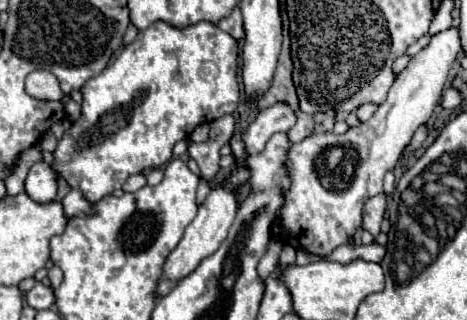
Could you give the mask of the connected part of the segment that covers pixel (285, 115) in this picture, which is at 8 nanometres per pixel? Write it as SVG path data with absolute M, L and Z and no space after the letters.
M278 102L278 104L270 106L270 108L266 108L244 130L244 134L242 134L244 152L246 154L260 154L272 134L290 130L294 126L294 122L296 122L296 116L286 104Z

